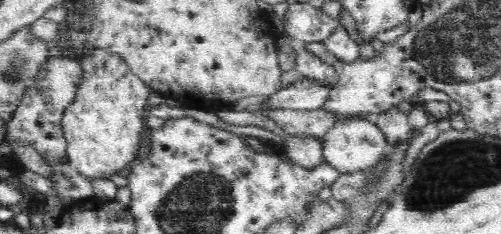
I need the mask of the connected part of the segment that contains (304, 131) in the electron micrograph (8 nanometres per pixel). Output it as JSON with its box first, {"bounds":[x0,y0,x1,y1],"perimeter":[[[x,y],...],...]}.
{"bounds":[271,108,377,144],"perimeter":[[[324,108],[318,110],[275,110],[271,111],[271,121],[285,131],[286,135],[305,136],[315,138],[323,144],[327,132],[330,132],[345,120],[361,118],[372,120],[377,115],[371,112],[358,112],[357,115],[339,115],[337,112],[327,111]]]}

